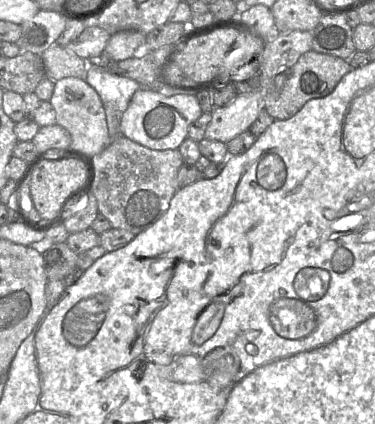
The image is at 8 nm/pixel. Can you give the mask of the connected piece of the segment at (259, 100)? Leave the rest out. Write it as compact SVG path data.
M264 93L241 94L225 107L214 108L205 138L227 144L249 131L263 108Z

